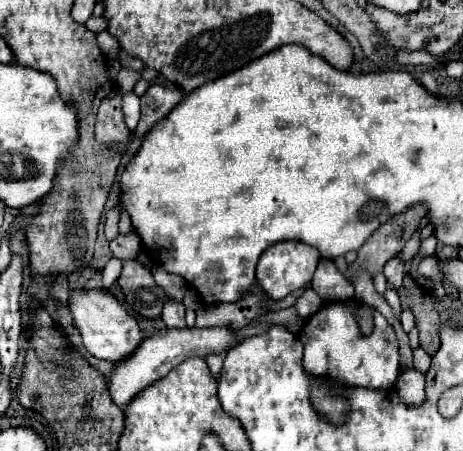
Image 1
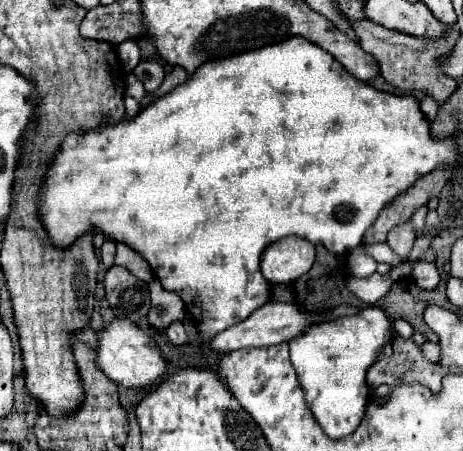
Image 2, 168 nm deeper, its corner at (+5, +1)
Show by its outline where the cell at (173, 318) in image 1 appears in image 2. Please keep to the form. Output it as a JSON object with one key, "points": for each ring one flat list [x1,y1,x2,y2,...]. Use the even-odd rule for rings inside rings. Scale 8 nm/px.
{"points":[[173,322,173,324,167,328,167,338,169,338,171,344,175,344,175,346,187,344,187,332,185,332,183,324,181,324,181,322]]}

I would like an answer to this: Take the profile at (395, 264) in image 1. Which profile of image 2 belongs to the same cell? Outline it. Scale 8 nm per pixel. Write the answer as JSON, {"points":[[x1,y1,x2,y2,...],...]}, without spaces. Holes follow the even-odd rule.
{"points":[[411,220,397,224,397,228,391,228,391,232,387,234,387,244,399,254,399,256,409,256,413,242,415,242,417,234,415,228,411,224]]}

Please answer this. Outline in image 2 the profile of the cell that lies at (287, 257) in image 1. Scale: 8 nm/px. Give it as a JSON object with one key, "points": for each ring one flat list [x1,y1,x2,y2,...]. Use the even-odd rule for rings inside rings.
{"points":[[287,236,265,248,261,272,271,284,289,284,307,274,315,262,315,246,299,236]]}

